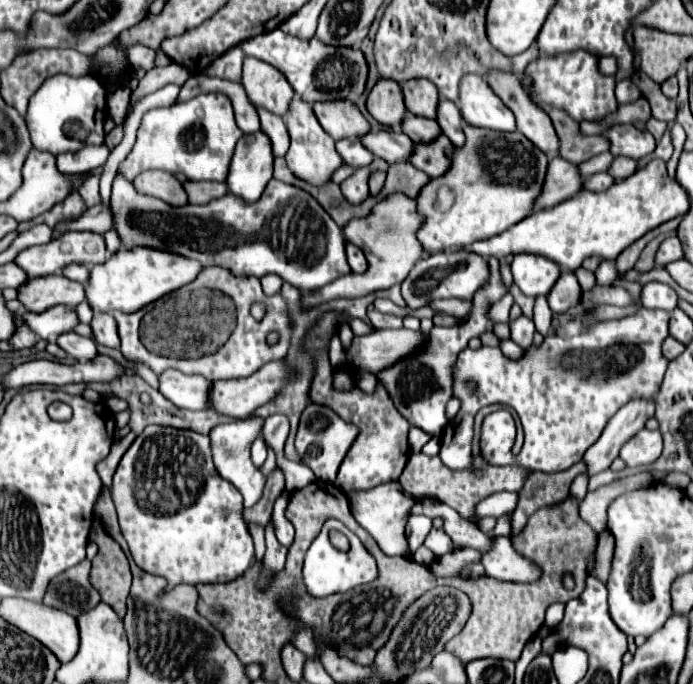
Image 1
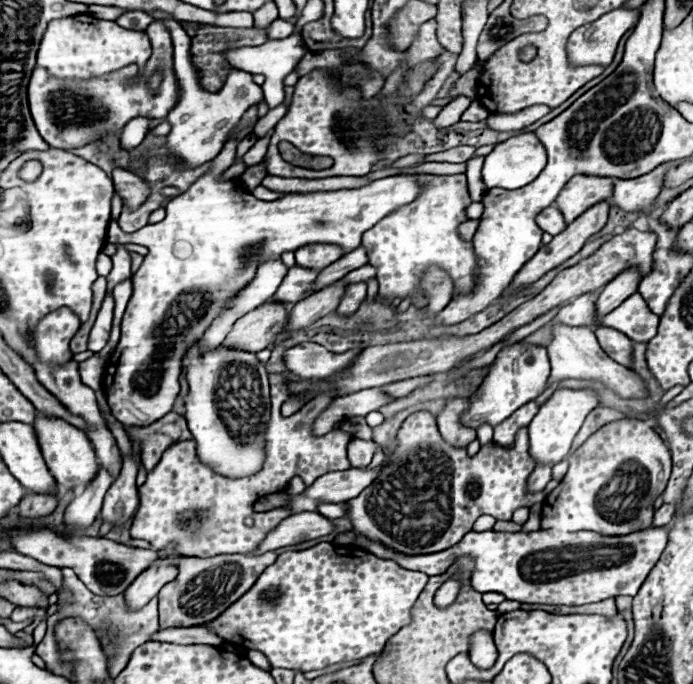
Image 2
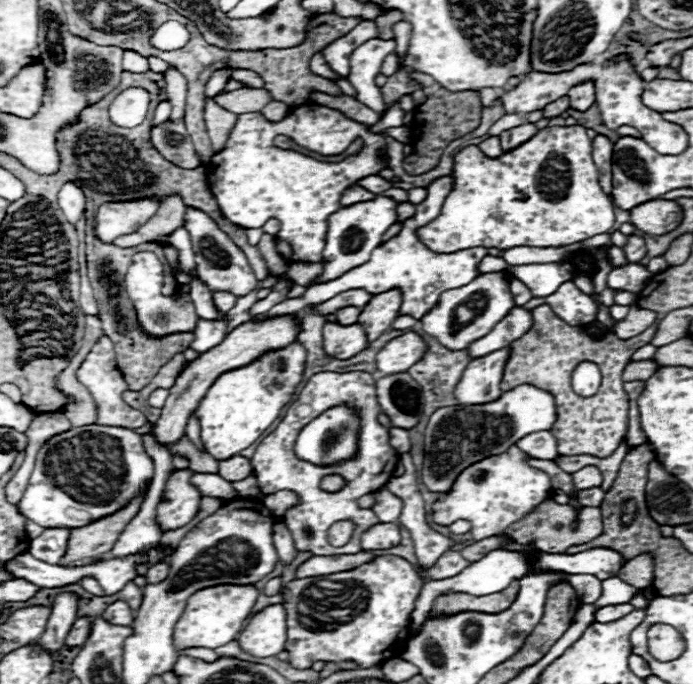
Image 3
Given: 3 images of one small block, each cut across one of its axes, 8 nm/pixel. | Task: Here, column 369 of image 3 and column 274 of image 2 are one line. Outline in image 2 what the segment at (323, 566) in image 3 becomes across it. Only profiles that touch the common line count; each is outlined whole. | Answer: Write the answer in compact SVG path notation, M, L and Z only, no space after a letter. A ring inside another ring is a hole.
M266 552L260 556L210 556L200 560L180 558L176 562L178 576L158 592L160 628L188 628L214 620L220 612L224 612L224 608L228 608L228 604L236 602L244 592L248 592L264 568L274 564L276 558L276 552Z

